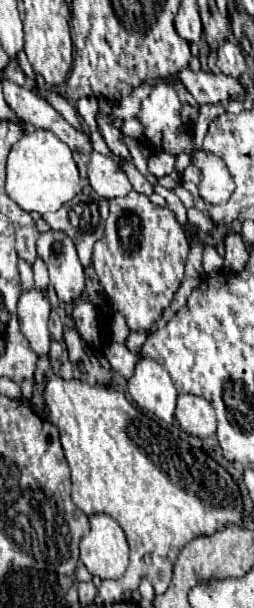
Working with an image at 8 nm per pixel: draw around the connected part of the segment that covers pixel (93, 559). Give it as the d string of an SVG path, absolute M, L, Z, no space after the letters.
M110 515L90 517L90 533L80 541L80 561L100 579L120 579L128 567L128 543L122 527Z

